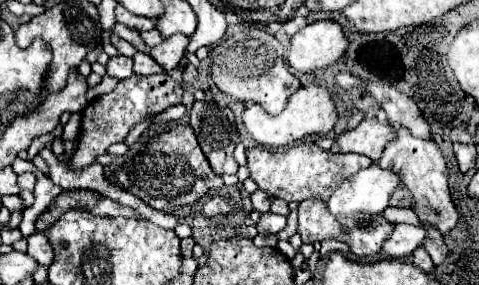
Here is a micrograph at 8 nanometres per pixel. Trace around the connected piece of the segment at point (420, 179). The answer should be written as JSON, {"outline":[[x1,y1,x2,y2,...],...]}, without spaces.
{"outline":[[399,128,397,140,387,144,387,148,379,160,379,166,401,172,403,186,407,186,413,192,413,210,421,222,433,224,441,234,449,234,457,226,459,212,453,204,449,186,447,186,449,170,447,170,447,164,443,160,439,146,433,140,425,142,425,140,413,138,411,132,407,132,407,128]]}

